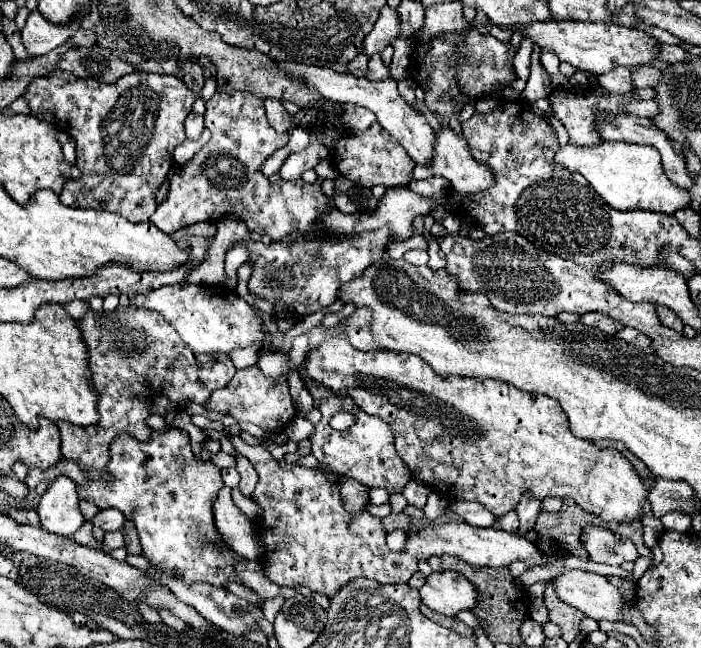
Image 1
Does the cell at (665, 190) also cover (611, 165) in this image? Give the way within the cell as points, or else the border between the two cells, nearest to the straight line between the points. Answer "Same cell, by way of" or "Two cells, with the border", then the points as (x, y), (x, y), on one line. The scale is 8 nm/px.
Same cell, by way of (634, 170)

